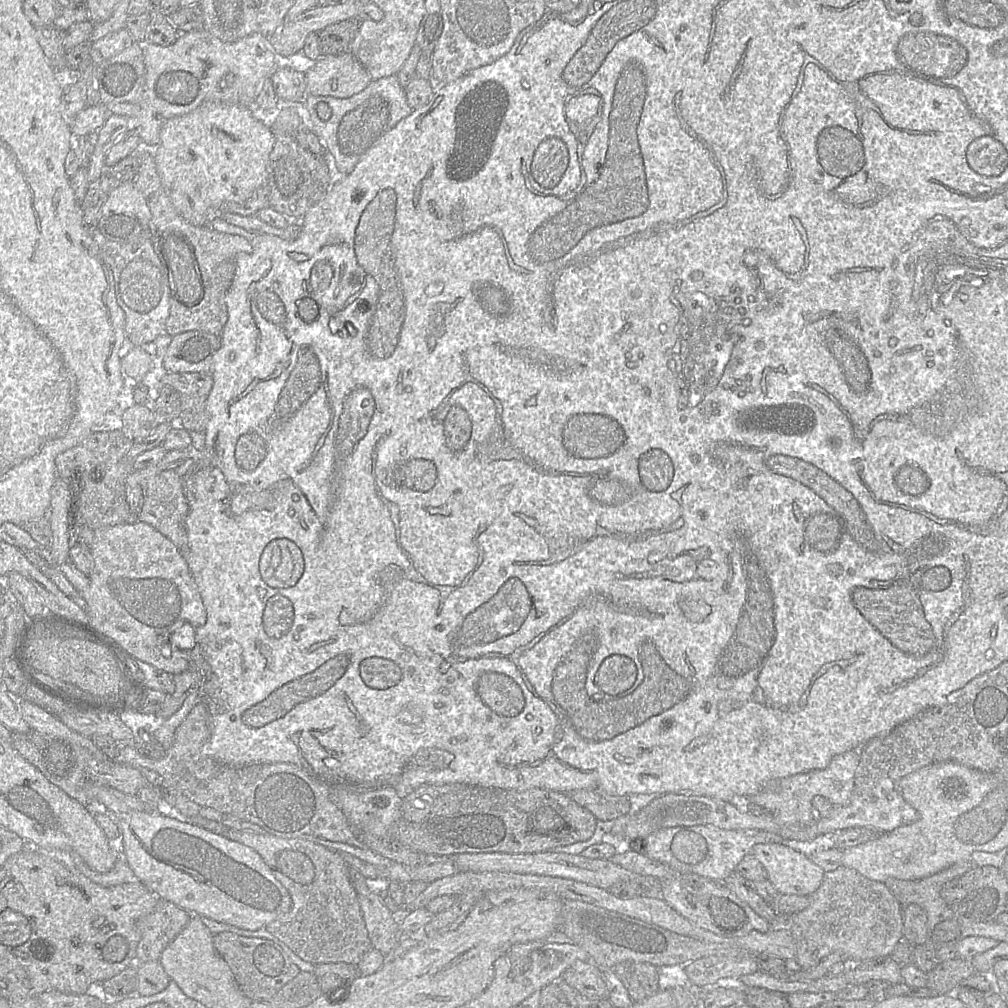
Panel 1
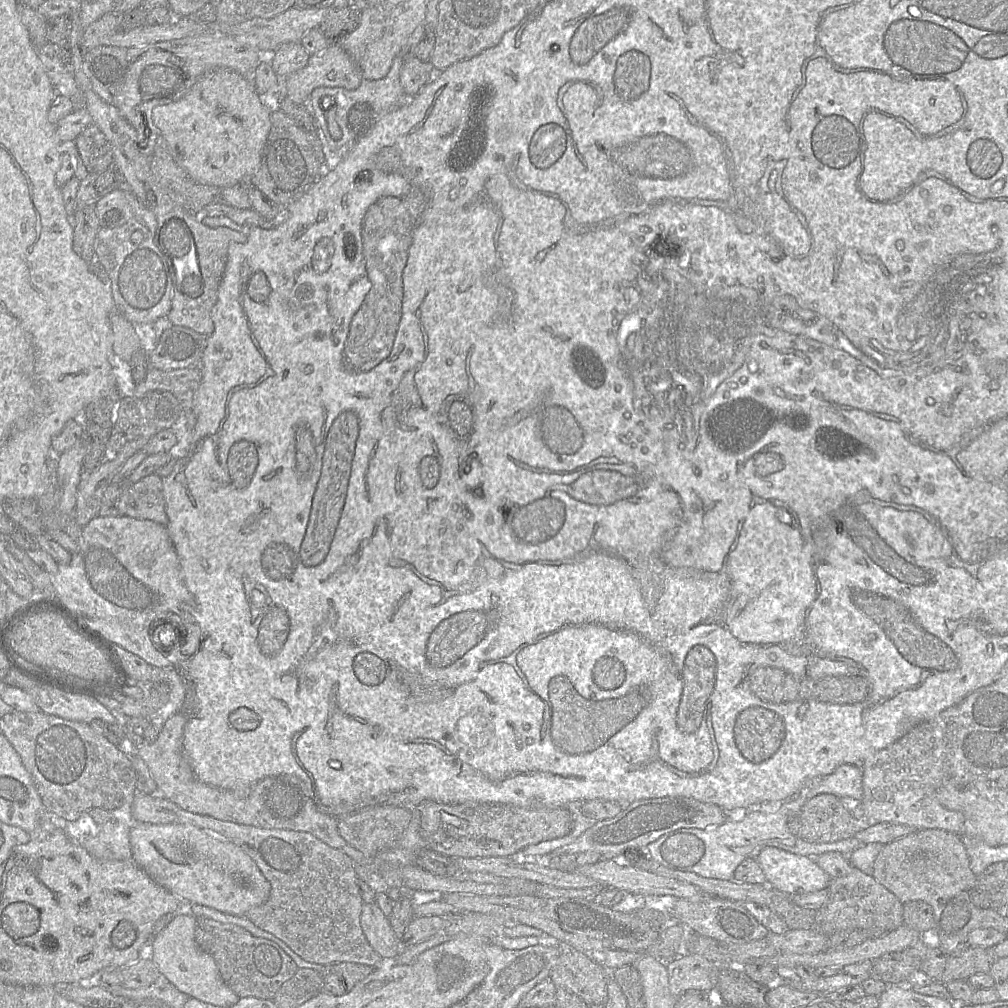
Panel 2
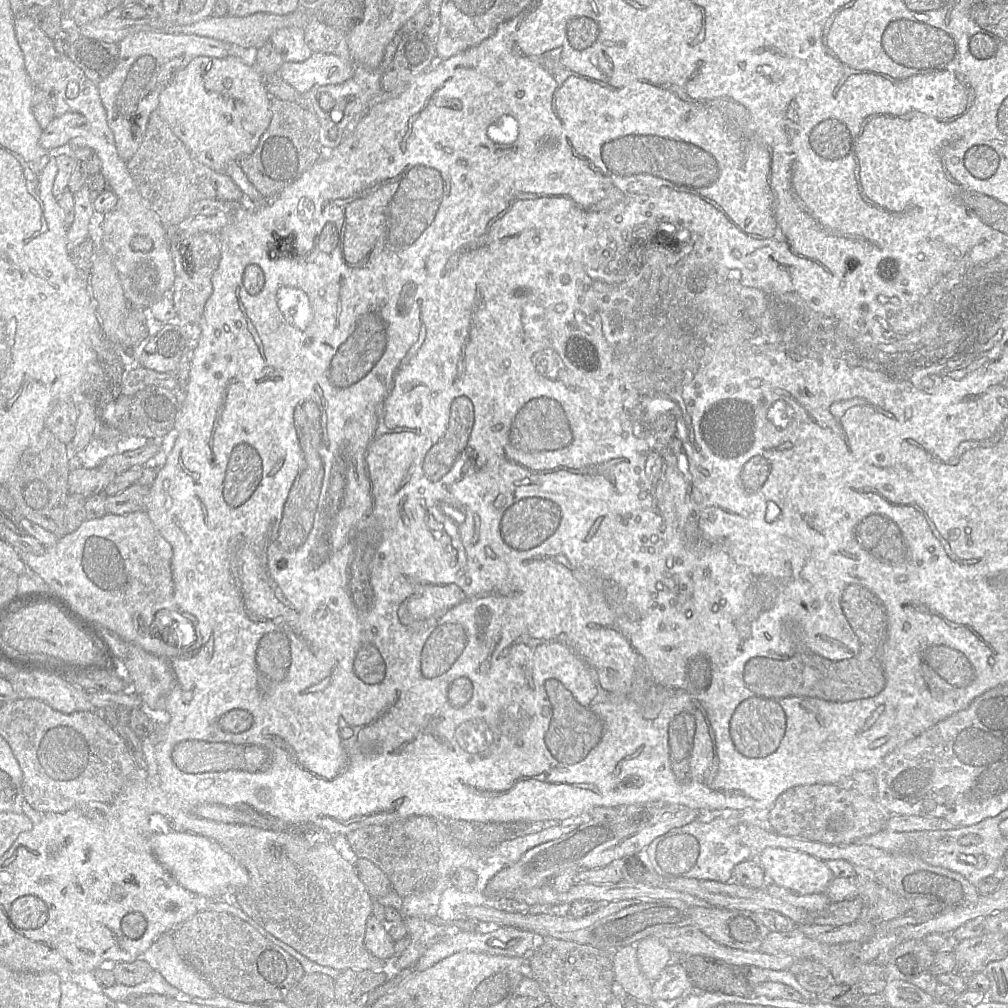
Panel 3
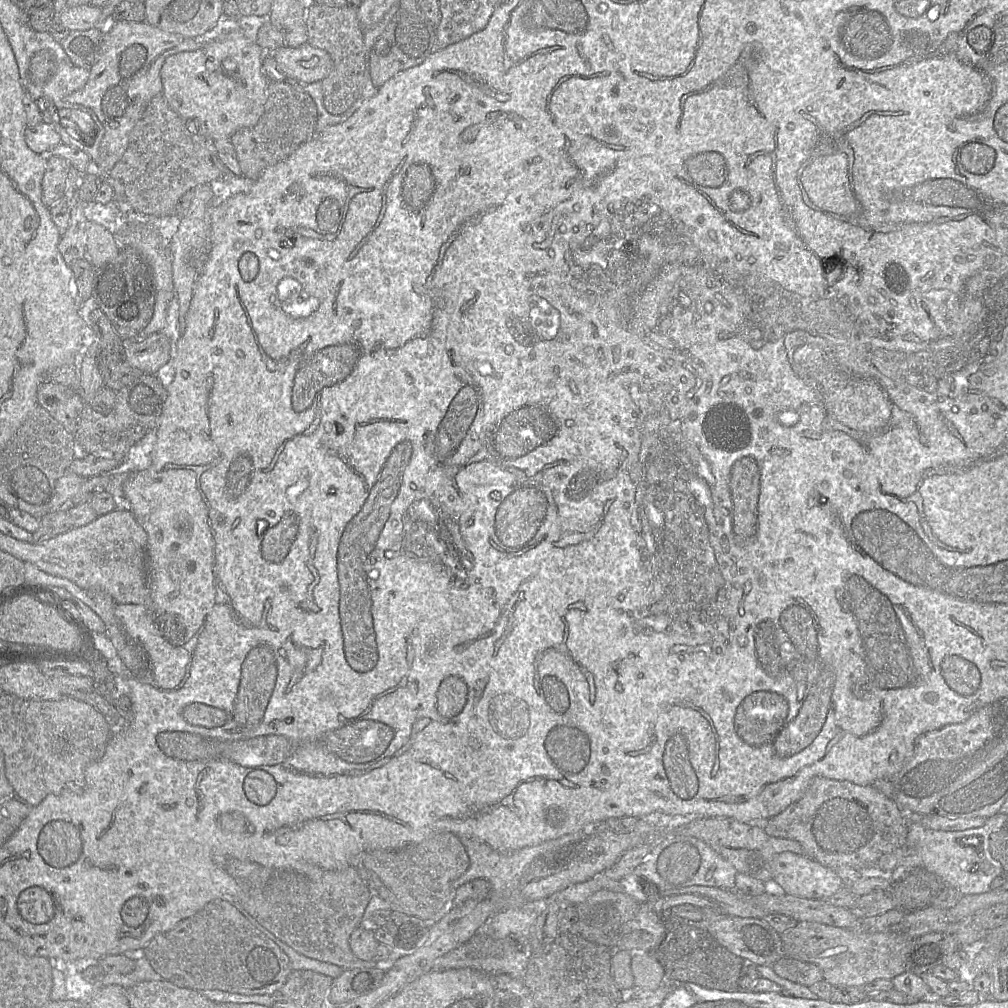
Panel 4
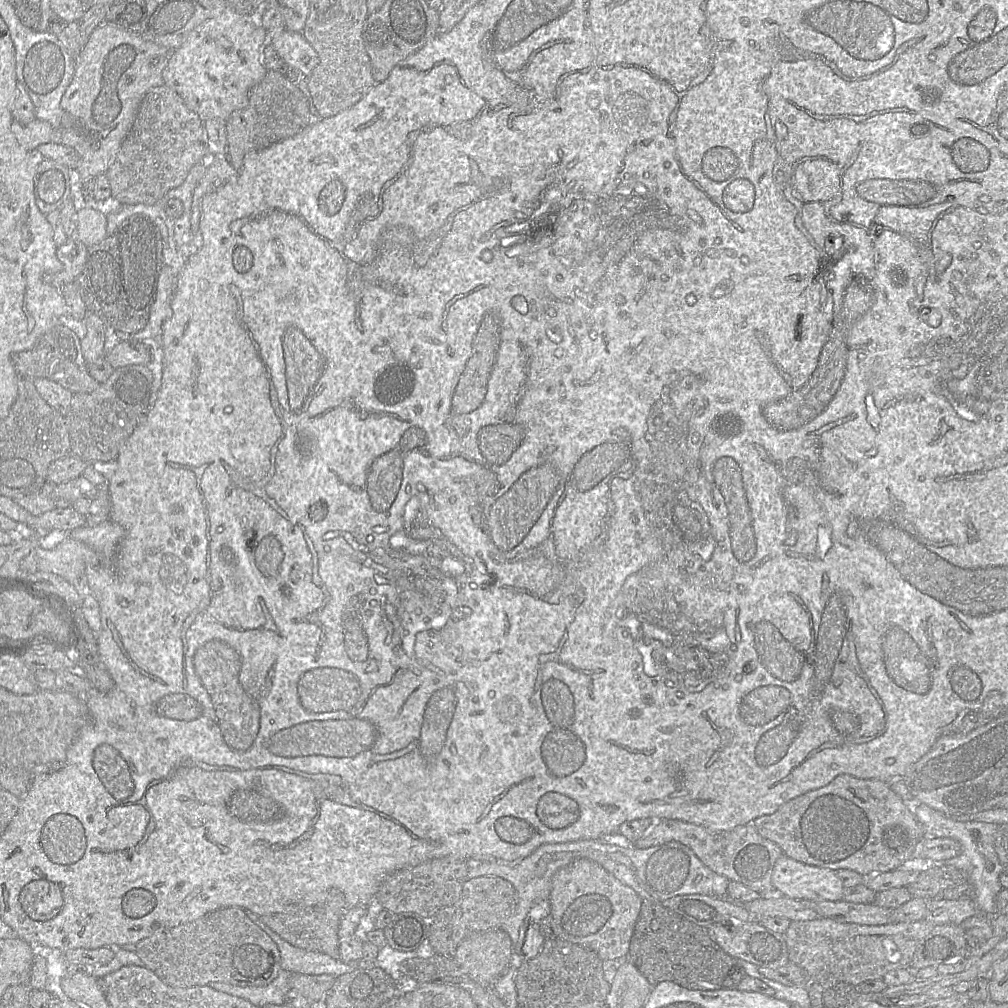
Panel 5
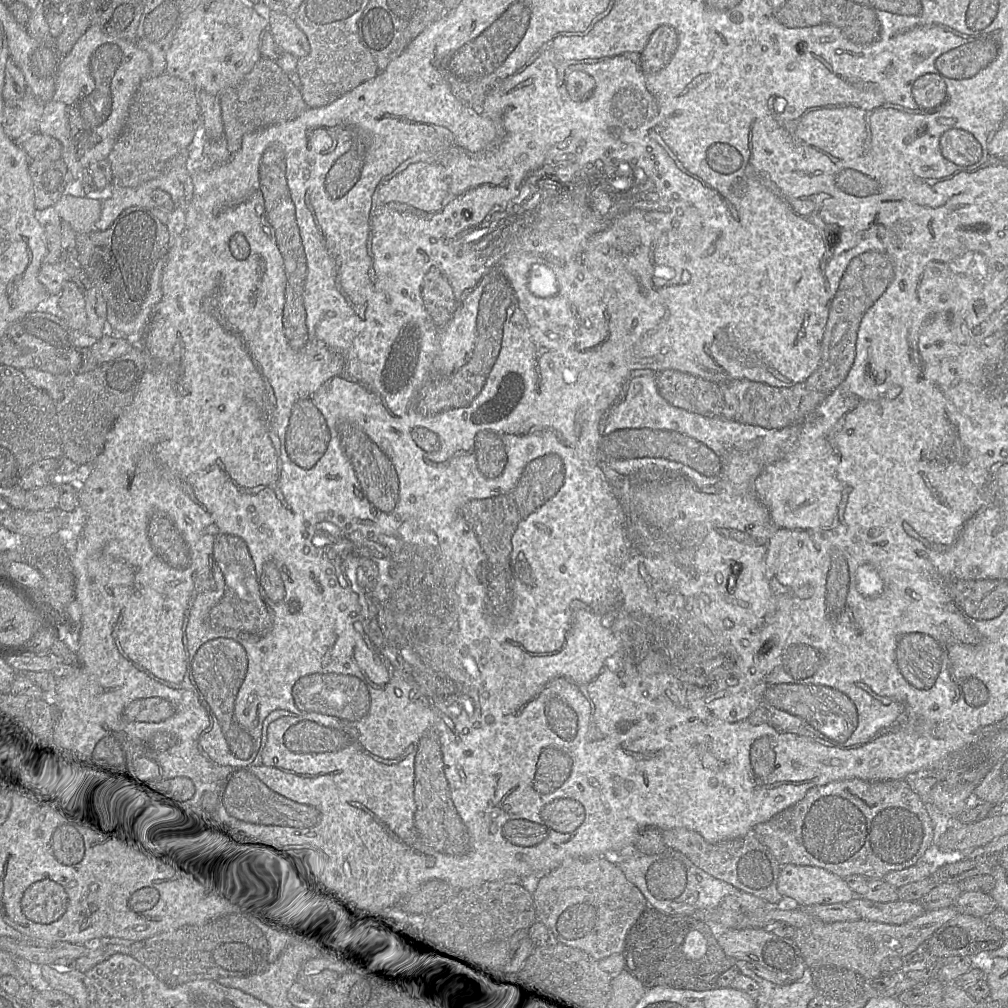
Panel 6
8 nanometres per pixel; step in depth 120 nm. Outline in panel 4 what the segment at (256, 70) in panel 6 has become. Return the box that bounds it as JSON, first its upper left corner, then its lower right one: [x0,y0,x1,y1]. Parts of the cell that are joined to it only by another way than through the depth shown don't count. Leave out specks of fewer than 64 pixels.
[230,81,317,179]

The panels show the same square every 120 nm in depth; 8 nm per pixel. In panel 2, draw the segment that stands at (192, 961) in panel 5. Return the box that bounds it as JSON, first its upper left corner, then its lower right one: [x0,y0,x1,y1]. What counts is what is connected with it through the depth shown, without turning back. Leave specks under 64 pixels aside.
[195,917,298,999]

